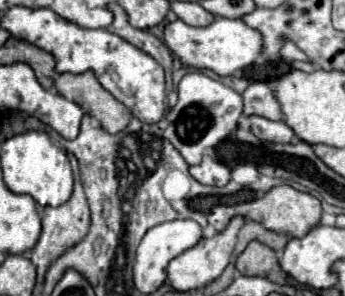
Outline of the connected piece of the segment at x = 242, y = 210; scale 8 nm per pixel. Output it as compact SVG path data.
M274 186L270 188L262 198L252 200L252 202L242 202L242 204L234 204L234 206L214 206L208 212L208 224L214 226L218 232L226 228L226 224L230 222L230 218L234 216L244 216L248 220L260 222L264 224L264 228L274 230L274 232L282 232L282 234L292 234L296 238L302 238L304 234L308 234L314 226L320 224L320 216L322 216L322 206L320 200L308 192L300 192L292 186Z

